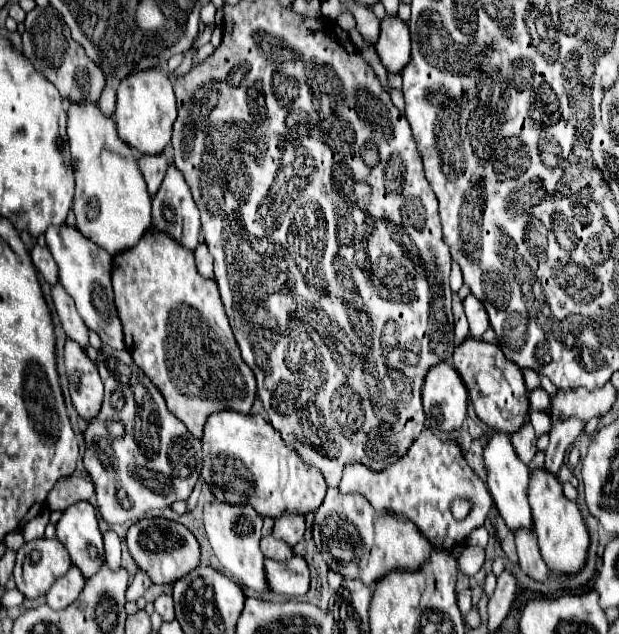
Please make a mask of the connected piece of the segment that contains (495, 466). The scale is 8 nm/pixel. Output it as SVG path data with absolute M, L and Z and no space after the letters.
M495 431L487 445L483 447L483 461L487 471L487 487L493 495L495 507L509 529L519 527L531 527L531 509L527 501L527 485L529 485L529 467L517 457L517 451L511 443L511 437L507 433Z

